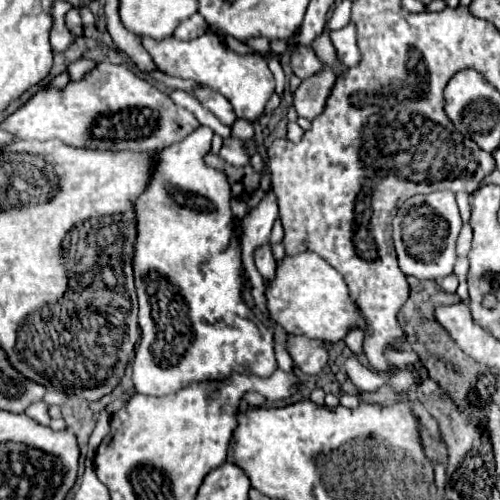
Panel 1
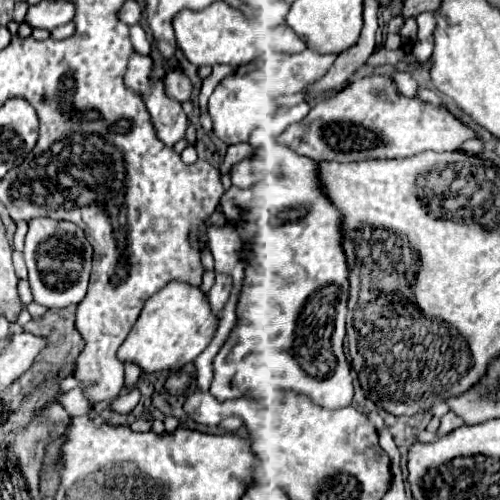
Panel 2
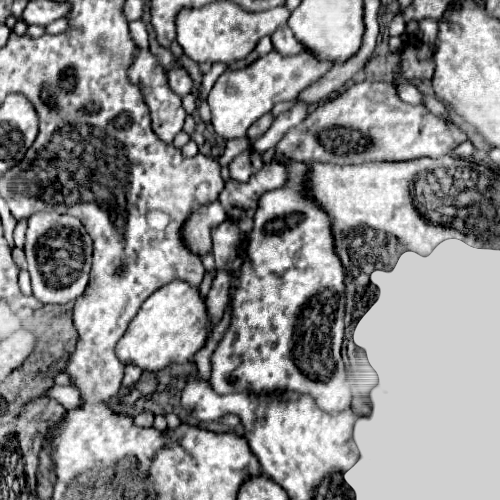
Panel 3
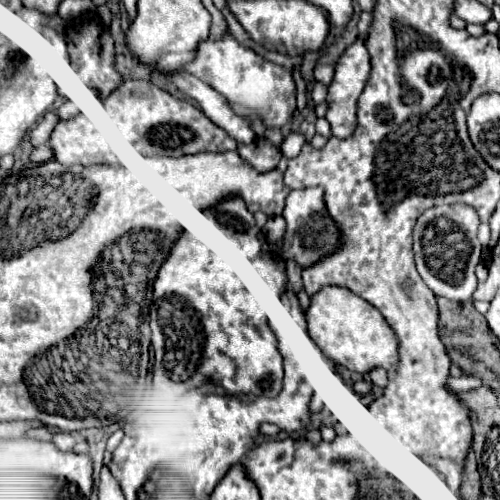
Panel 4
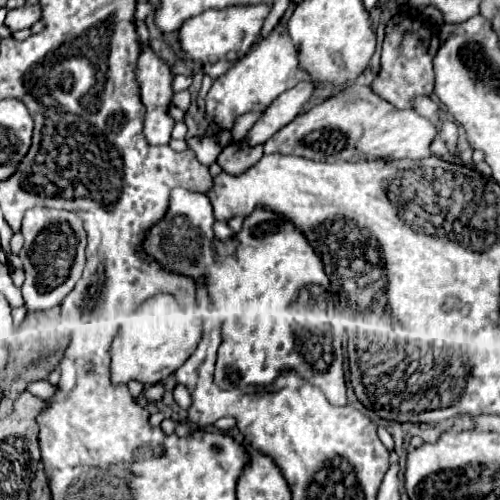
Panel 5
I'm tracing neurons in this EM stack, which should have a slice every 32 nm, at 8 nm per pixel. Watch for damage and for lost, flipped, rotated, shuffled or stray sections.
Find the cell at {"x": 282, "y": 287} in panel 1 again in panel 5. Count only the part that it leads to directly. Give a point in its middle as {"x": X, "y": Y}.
{"x": 158, "y": 338}

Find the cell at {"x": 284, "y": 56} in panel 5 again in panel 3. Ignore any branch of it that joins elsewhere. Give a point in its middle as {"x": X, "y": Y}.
{"x": 240, "y": 97}

